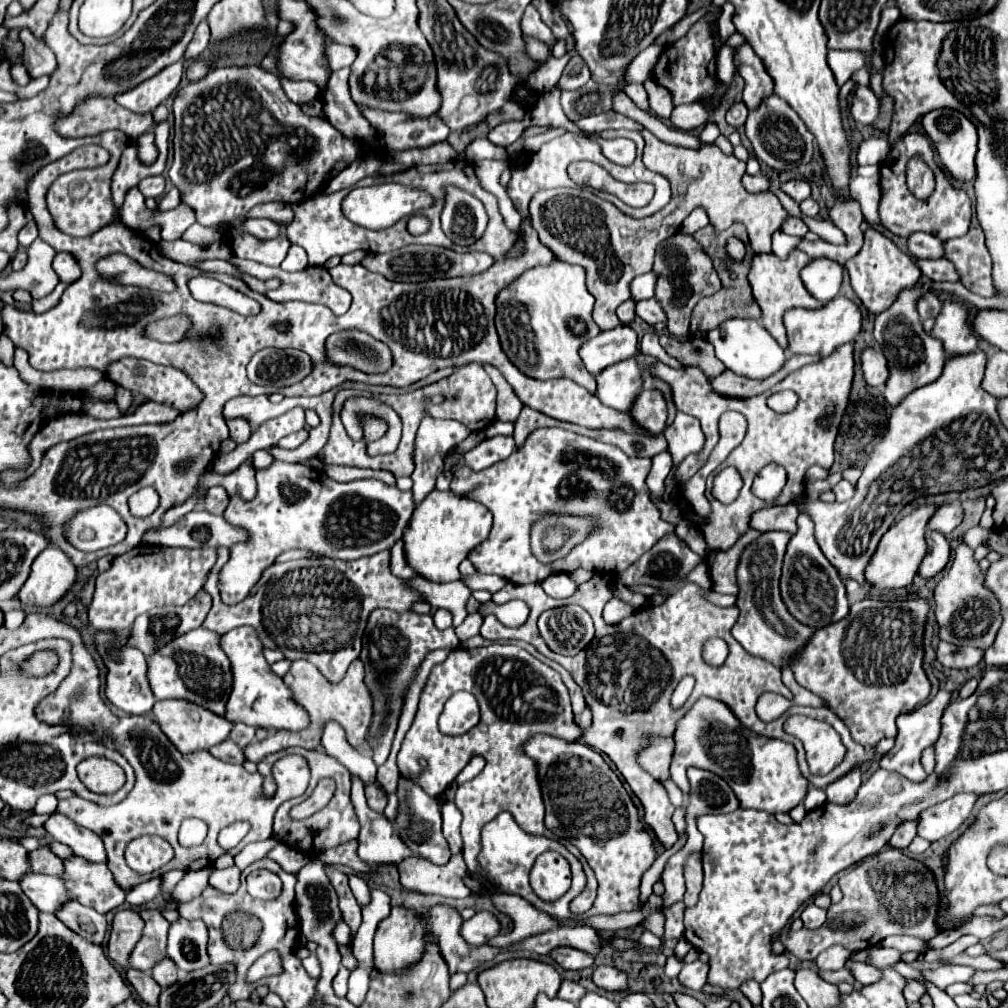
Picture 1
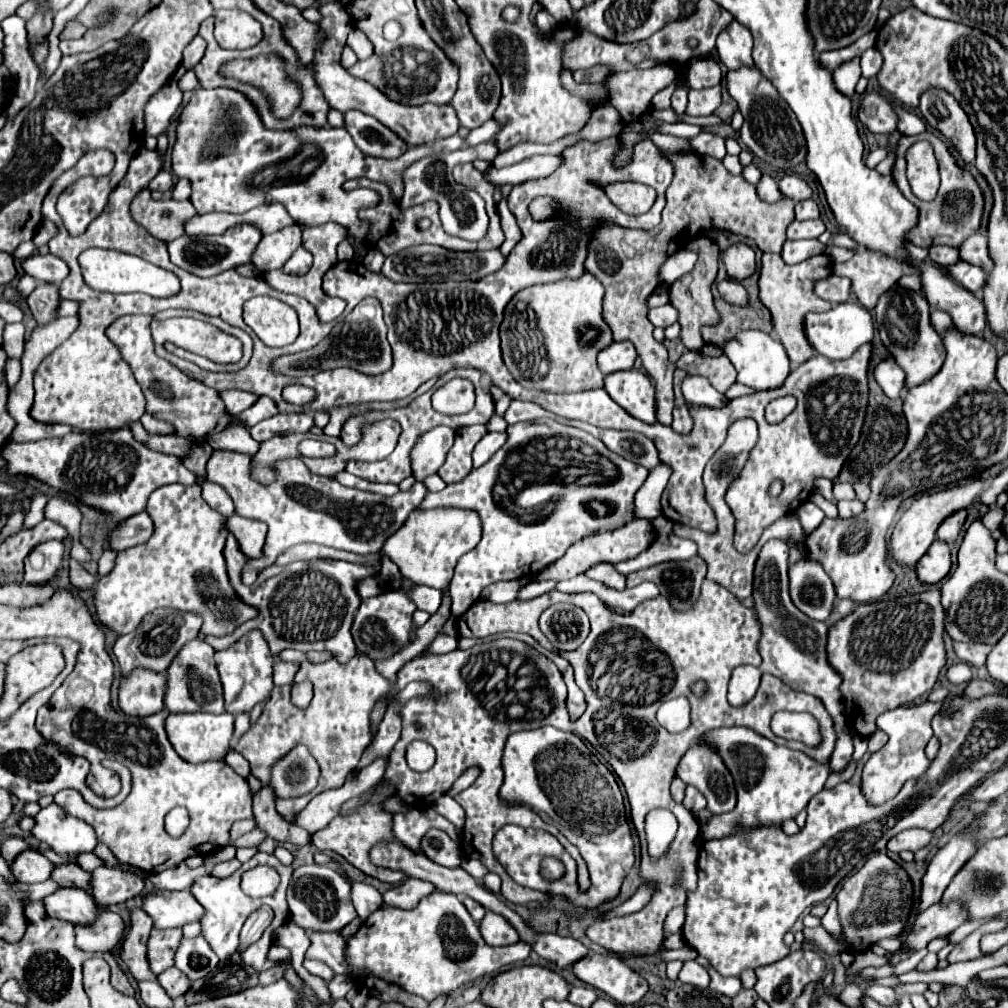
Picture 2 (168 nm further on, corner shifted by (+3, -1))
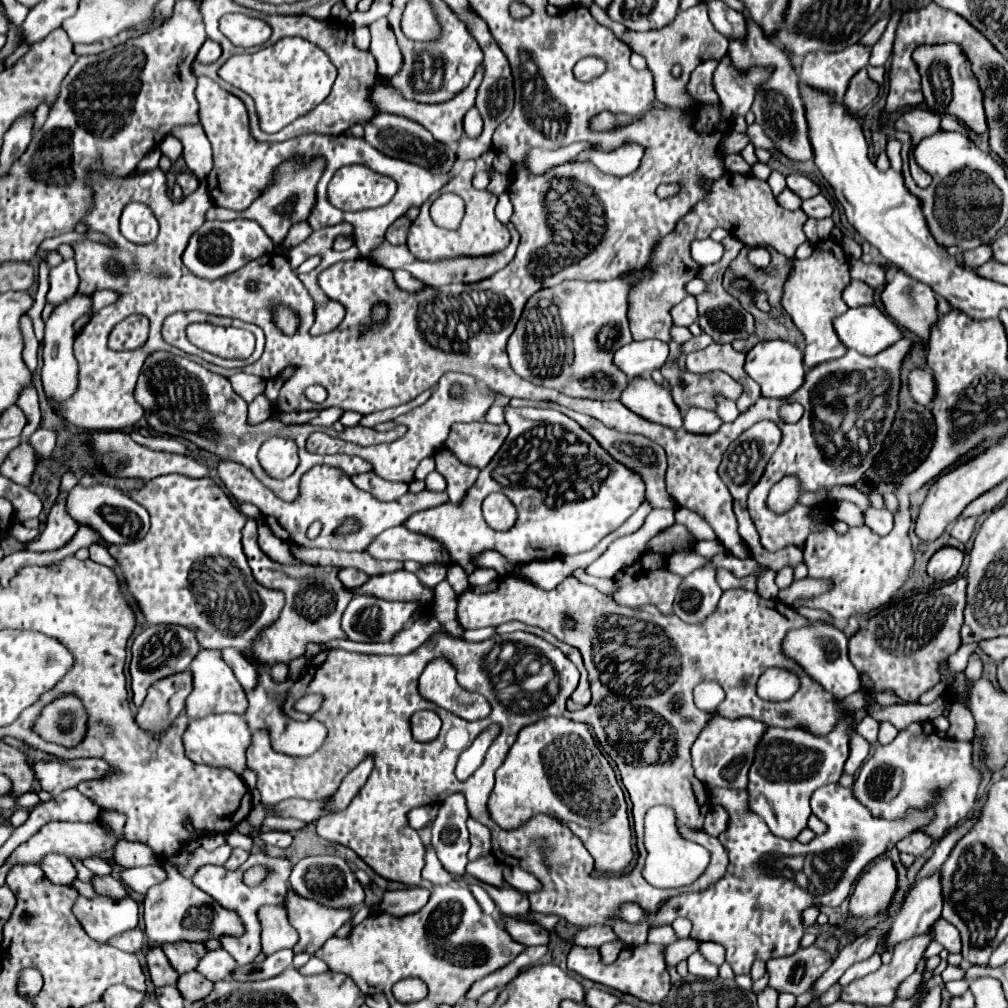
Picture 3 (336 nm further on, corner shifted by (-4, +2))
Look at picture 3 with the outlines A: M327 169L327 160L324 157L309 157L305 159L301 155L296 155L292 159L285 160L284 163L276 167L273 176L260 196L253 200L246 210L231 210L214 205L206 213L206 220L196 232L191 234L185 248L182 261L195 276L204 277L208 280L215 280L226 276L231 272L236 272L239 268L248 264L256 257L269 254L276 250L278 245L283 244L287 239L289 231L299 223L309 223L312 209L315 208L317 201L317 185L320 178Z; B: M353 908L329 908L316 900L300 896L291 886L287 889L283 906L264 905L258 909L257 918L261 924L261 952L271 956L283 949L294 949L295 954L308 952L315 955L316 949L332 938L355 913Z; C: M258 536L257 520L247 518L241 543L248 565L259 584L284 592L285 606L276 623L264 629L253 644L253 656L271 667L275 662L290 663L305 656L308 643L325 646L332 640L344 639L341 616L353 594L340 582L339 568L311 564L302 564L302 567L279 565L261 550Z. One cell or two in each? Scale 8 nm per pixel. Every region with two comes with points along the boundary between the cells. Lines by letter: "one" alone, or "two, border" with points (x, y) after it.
A: two, border (206, 220), (227, 220), (237, 217), (253, 219), (267, 233), (276, 247)
B: two, border (283, 906), (287, 920), (296, 933), (296, 943), (293, 948)
C: one

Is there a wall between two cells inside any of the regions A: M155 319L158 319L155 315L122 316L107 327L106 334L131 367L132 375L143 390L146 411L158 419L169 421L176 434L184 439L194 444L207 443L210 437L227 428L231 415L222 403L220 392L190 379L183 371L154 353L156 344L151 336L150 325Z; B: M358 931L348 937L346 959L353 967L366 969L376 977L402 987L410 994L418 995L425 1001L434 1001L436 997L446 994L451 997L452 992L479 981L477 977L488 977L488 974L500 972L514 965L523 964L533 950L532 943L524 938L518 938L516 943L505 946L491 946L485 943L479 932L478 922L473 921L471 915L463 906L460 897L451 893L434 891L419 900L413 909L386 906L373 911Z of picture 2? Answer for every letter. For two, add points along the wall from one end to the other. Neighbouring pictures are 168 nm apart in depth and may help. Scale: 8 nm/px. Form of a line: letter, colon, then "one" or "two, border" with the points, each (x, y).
A: one
B: one

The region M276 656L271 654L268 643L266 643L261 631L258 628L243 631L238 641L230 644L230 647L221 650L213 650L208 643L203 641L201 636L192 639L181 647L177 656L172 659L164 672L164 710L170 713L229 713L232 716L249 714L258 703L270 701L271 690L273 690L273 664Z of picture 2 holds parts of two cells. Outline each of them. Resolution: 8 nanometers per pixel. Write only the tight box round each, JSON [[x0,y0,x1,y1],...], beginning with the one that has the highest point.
[[214,628,276,716],[164,636,224,713]]

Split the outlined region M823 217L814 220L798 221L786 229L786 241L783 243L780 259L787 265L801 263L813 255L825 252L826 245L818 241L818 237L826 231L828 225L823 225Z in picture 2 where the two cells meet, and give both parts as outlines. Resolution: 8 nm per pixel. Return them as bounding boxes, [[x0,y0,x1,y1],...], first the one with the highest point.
[[786,217,828,240],[780,239,826,265]]

